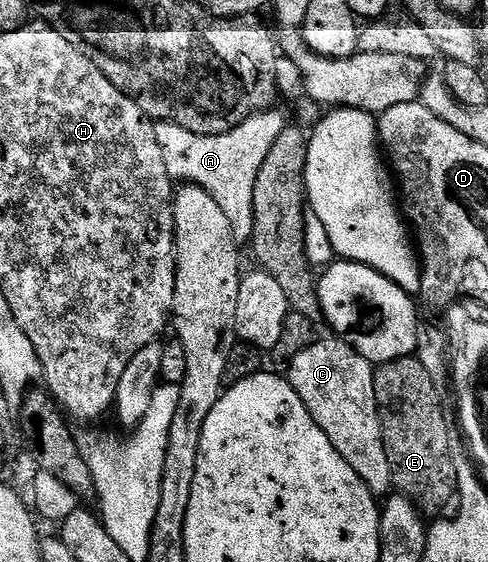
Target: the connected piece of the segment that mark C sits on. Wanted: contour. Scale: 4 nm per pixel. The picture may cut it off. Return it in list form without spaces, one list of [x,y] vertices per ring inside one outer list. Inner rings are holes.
[[[337,337],[319,338],[300,357],[290,362],[288,378],[292,389],[304,401],[308,413],[324,429],[328,441],[336,445],[336,453],[356,469],[360,481],[376,497],[391,494],[392,465],[388,465],[388,453],[382,436],[382,422],[374,388],[375,364],[369,363],[354,347]]]

